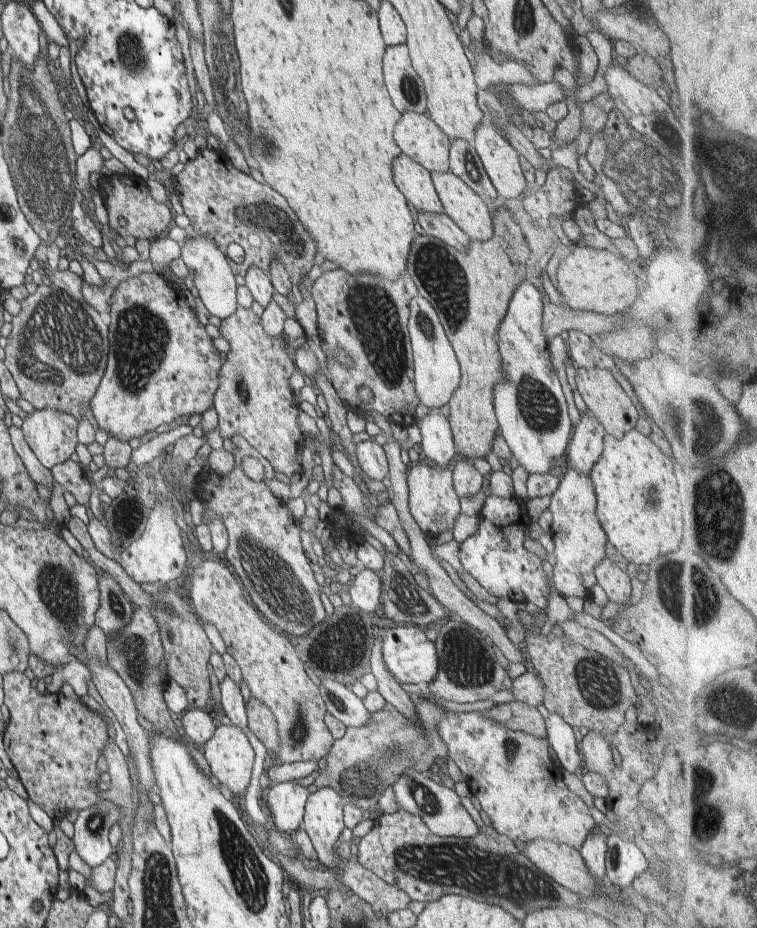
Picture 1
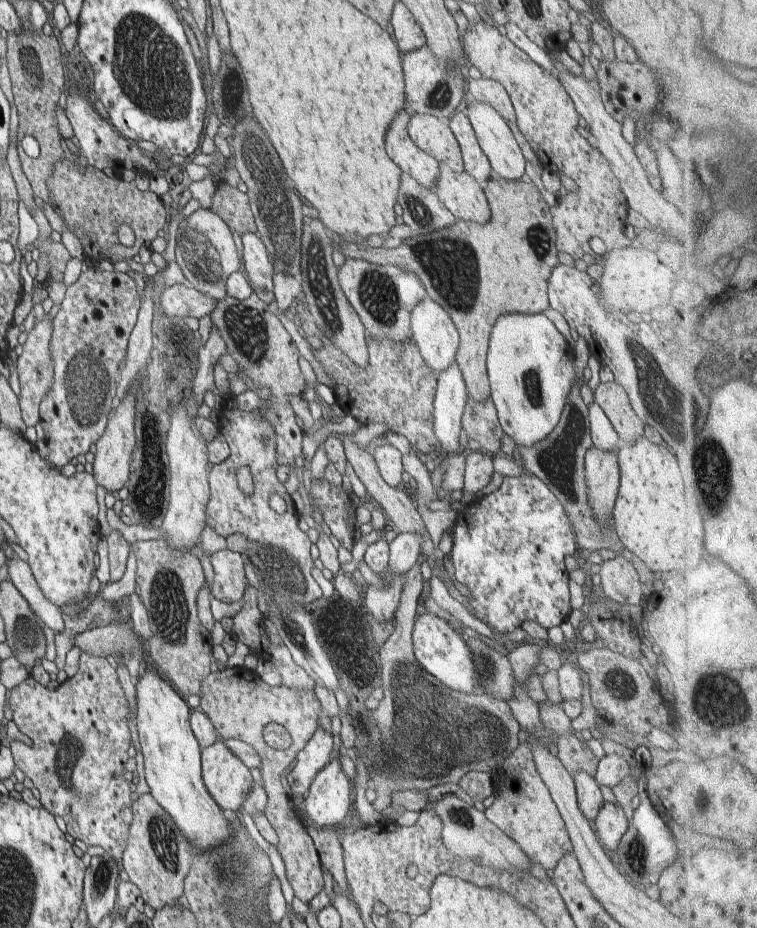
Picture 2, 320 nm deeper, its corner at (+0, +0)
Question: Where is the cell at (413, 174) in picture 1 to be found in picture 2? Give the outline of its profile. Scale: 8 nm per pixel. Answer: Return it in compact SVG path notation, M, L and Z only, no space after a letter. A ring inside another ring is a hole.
M404 108L392 120L385 136L385 149L388 156L424 187L434 189L439 178L440 163L424 152L410 138L408 132L411 115Z

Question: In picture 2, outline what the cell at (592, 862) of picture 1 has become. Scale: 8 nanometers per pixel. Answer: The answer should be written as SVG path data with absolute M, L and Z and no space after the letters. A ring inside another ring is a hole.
M604 802L596 817L595 825L597 838L604 848L617 850L623 834L629 827L629 820L624 815L620 803Z

